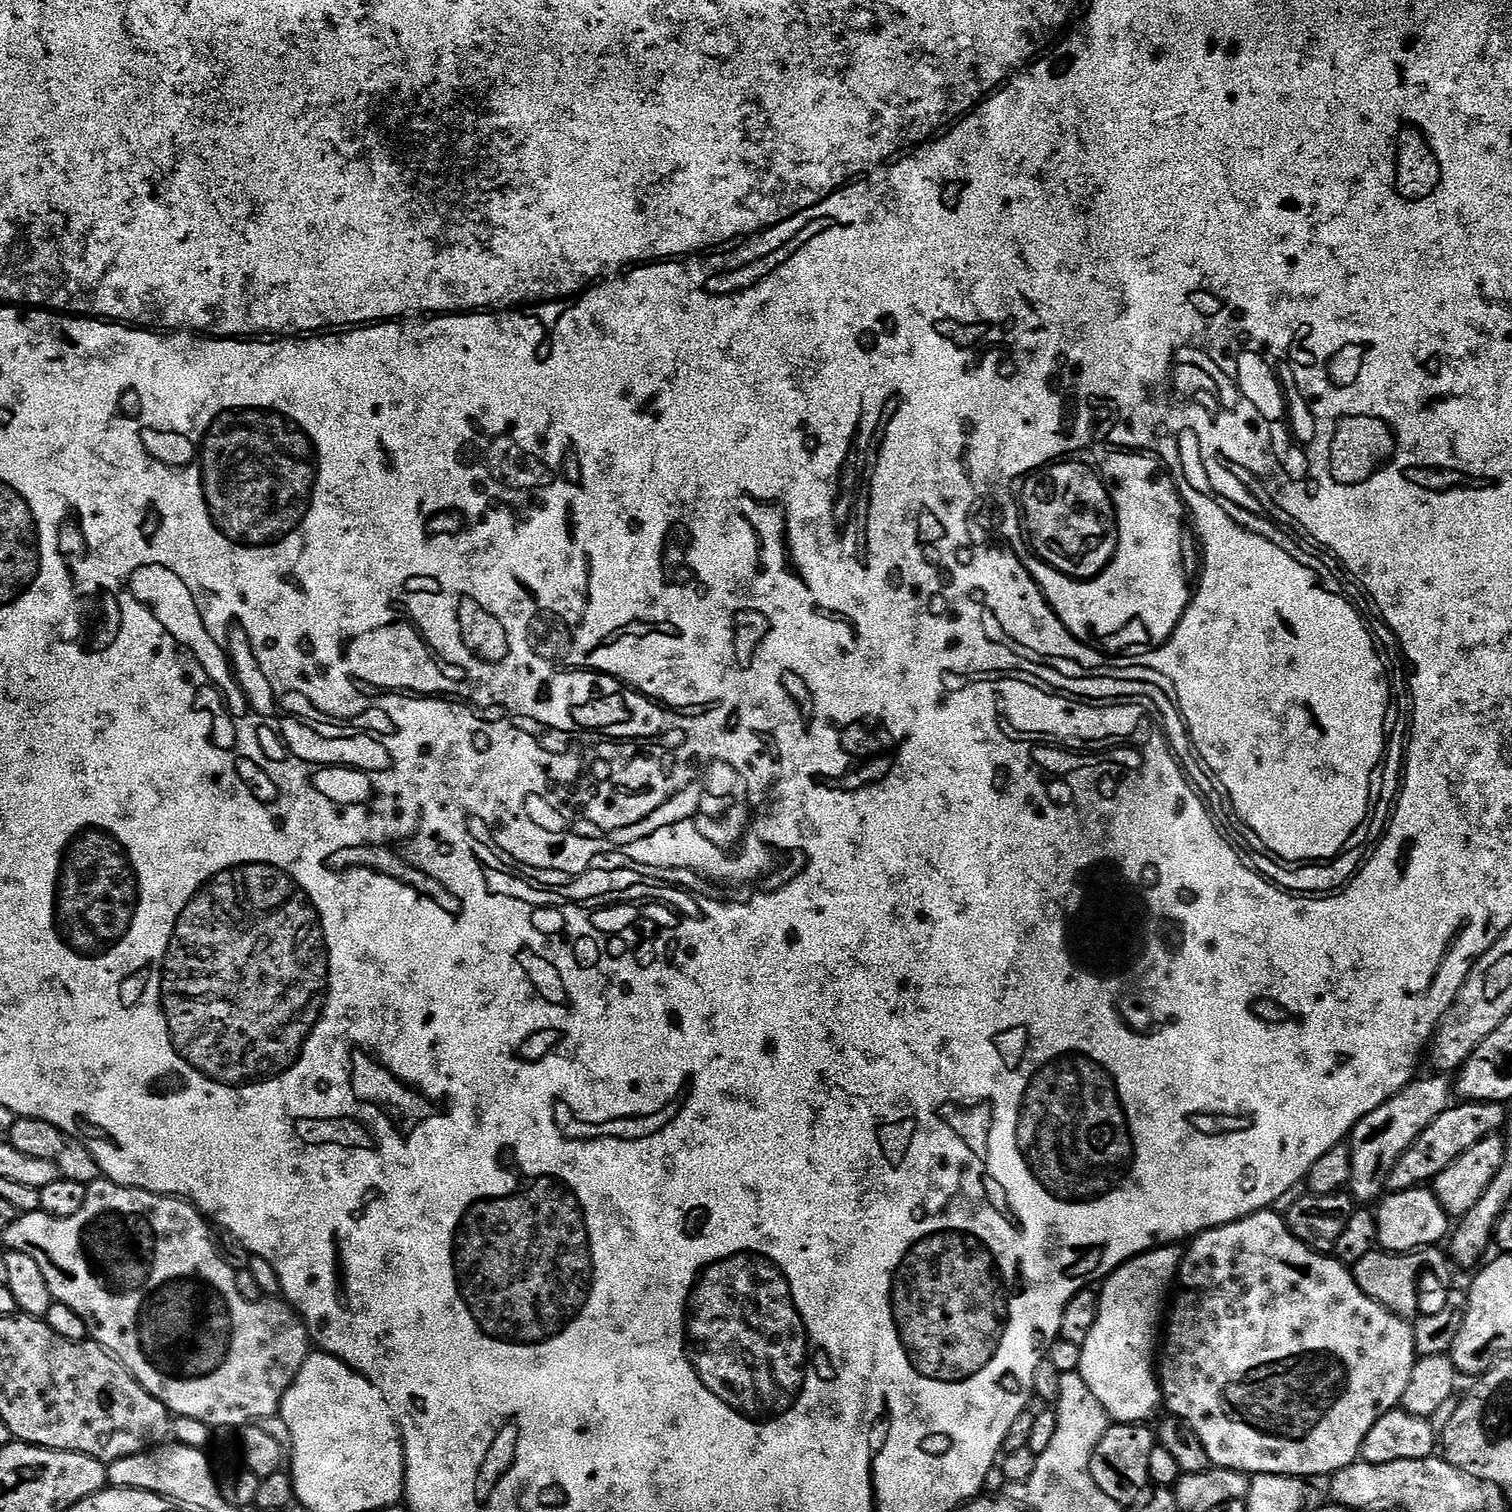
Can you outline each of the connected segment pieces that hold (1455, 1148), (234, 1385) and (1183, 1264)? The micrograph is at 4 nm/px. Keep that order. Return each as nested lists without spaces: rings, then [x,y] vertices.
[[[1500,1102],[1453,1103],[1442,1114],[1438,1114],[1438,1118],[1434,1118],[1434,1122],[1430,1122],[1430,1126],[1426,1126],[1420,1137],[1406,1149],[1402,1158],[1396,1160],[1396,1165],[1388,1175],[1387,1191],[1393,1193],[1410,1190],[1435,1180],[1438,1174],[1442,1174],[1442,1170],[1446,1170],[1446,1166],[1450,1166],[1450,1162],[1466,1154],[1470,1146],[1474,1146],[1485,1136],[1499,1133],[1505,1127],[1504,1108],[1505,1105]]]
[[[101,1178],[88,1185],[86,1203],[82,1206],[82,1210],[78,1210],[78,1214],[59,1220],[42,1211],[25,1212],[17,1215],[16,1221],[10,1227],[3,1229],[2,1236],[8,1252],[32,1254],[34,1262],[38,1262],[38,1268],[42,1270],[42,1276],[46,1278],[46,1284],[50,1286],[53,1301],[70,1306],[74,1314],[88,1321],[91,1339],[112,1353],[150,1395],[158,1398],[158,1402],[168,1407],[173,1417],[194,1418],[217,1429],[220,1427],[239,1430],[251,1425],[254,1422],[251,1420],[264,1420],[267,1416],[275,1417],[279,1413],[280,1399],[294,1382],[298,1370],[302,1370],[304,1359],[310,1355],[310,1337],[304,1321],[283,1299],[247,1300],[242,1298],[242,1294],[238,1294],[237,1269],[226,1266],[226,1262],[220,1257],[214,1232],[212,1236],[208,1227],[210,1227],[209,1221],[205,1219],[200,1209],[181,1197],[159,1196],[157,1192],[127,1188],[116,1184],[113,1180]]]
[[[1265,1210],[1244,1216],[1229,1224],[1201,1232],[1187,1245],[1180,1261],[1176,1305],[1172,1317],[1167,1317],[1168,1333],[1162,1336],[1162,1359],[1158,1364],[1158,1379],[1162,1393],[1162,1404],[1171,1415],[1182,1418],[1194,1426],[1206,1454],[1210,1454],[1213,1465],[1249,1474],[1278,1474],[1279,1476],[1329,1477],[1333,1472],[1357,1463],[1361,1459],[1360,1447],[1370,1434],[1370,1426],[1378,1422],[1387,1412],[1400,1404],[1406,1385],[1410,1382],[1410,1370],[1417,1362],[1416,1343],[1412,1324],[1386,1310],[1374,1298],[1366,1298],[1354,1282],[1352,1269],[1336,1259],[1335,1255],[1314,1251],[1310,1246],[1298,1242],[1288,1228],[1288,1221],[1279,1212]]]

